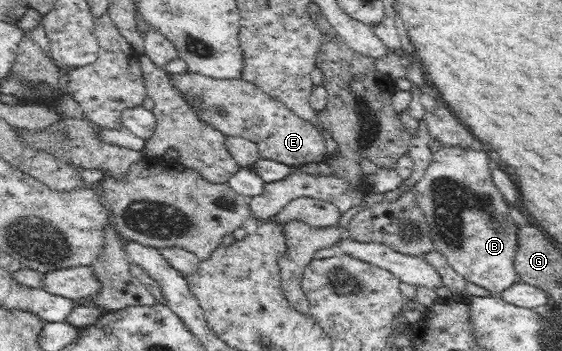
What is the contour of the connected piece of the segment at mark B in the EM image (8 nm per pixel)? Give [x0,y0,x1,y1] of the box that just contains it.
[415,145,521,296]

